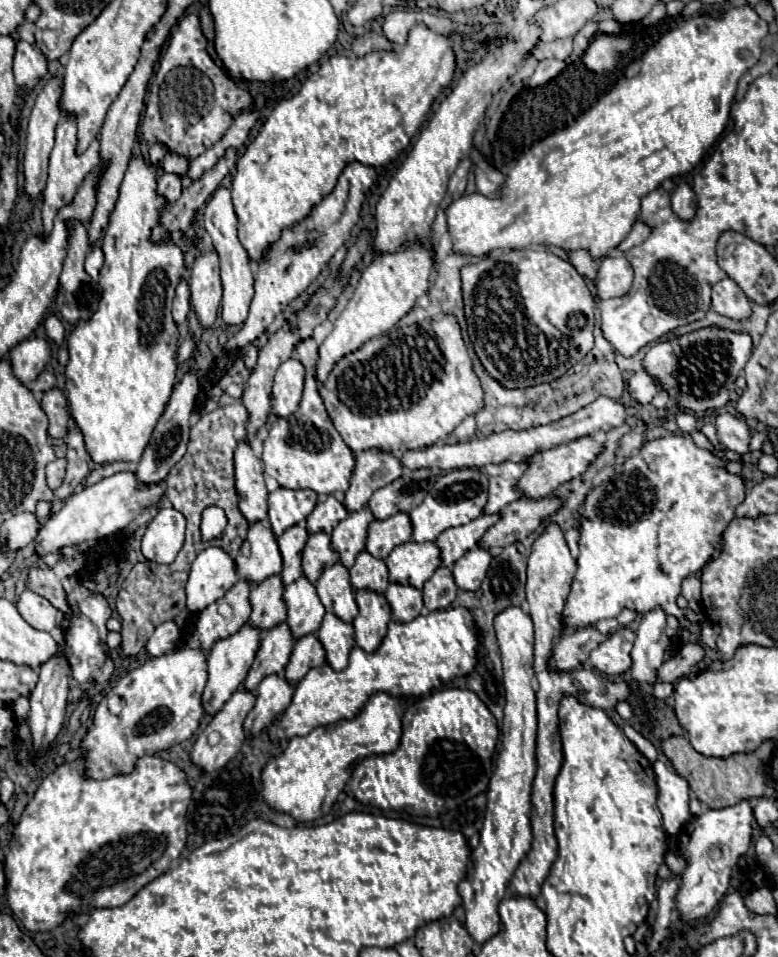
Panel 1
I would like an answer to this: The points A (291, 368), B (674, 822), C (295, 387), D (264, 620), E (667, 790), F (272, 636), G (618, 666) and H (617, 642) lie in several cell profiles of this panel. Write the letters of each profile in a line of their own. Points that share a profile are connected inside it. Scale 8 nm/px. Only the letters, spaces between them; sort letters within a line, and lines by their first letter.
A C
B E
D
F
G H

